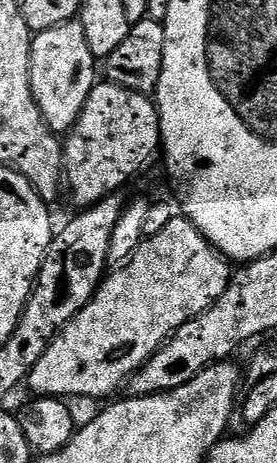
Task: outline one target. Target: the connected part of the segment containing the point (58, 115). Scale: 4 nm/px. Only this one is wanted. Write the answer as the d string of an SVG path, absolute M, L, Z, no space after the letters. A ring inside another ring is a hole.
M78 21L63 23L54 29L35 32L32 41L32 56L30 57L30 85L34 89L34 101L38 105L40 115L51 131L57 133L71 131L72 126L78 121L78 117L82 113L93 87L98 82L96 67L98 71L98 60L94 53L90 53L86 33Z

